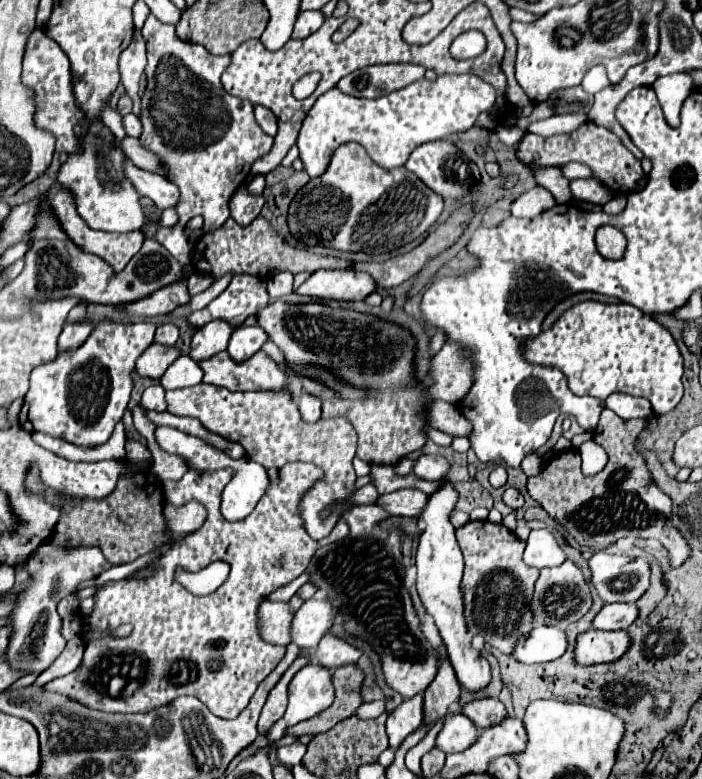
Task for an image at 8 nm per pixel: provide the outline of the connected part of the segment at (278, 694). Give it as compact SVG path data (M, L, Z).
M300 655L300 657L292 663L292 667L282 675L282 679L276 683L276 687L270 691L268 701L266 701L266 705L264 705L262 713L260 713L260 719L258 719L258 733L260 733L260 735L268 735L270 727L284 715L286 705L288 705L288 693L286 693L286 691L288 691L288 683L292 681L292 677L294 677L304 665L308 665L308 657Z

